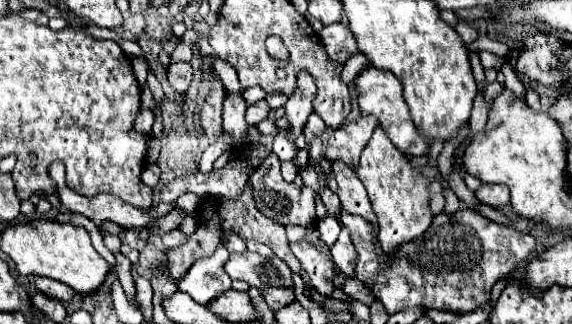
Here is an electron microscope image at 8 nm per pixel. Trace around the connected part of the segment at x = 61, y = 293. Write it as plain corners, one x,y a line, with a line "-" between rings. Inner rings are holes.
35,278
35,286
39,292
43,292
49,298
55,298
59,302
71,302
75,292
73,288
69,288
67,284
61,284
57,280
49,280
49,278

